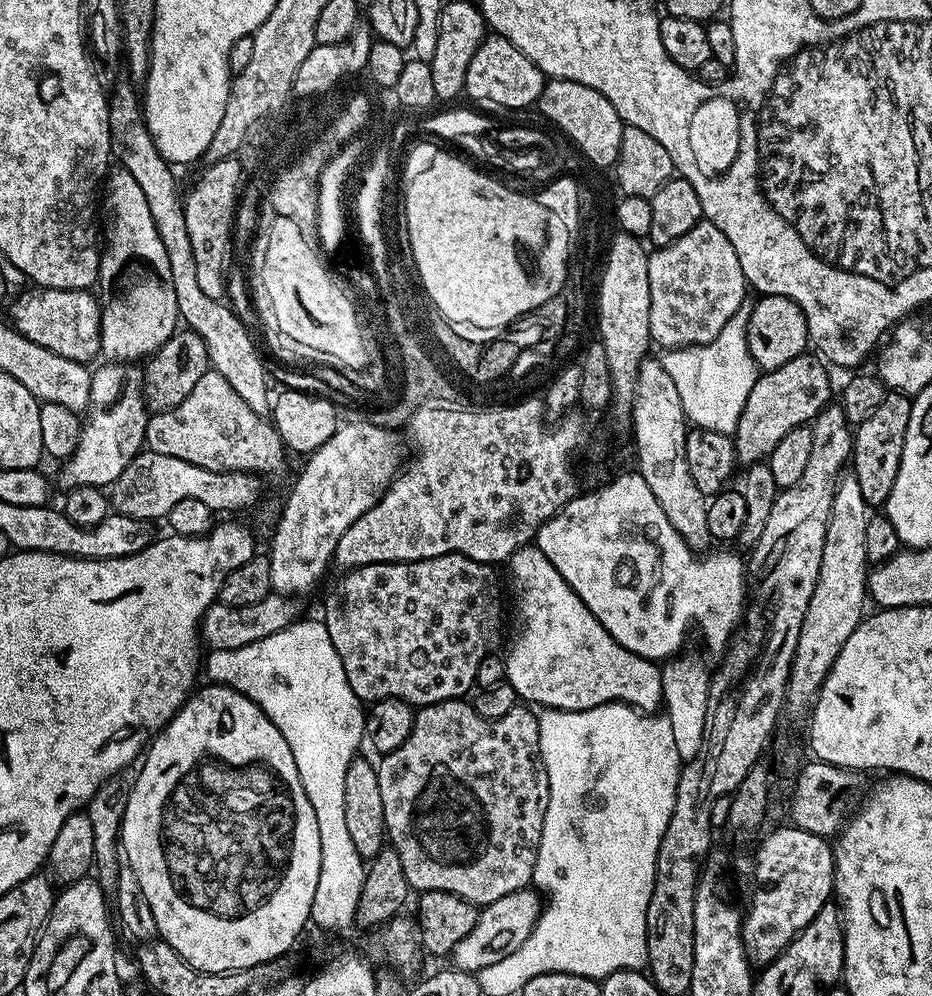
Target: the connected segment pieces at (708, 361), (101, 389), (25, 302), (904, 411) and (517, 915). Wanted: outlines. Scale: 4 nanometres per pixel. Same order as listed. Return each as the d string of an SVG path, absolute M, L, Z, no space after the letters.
M739 308L722 326L722 334L705 344L695 344L689 348L669 348L659 357L660 365L670 374L675 388L678 389L678 398L682 398L682 410L689 425L714 430L715 432L736 431L738 418L742 414L742 406L746 406L746 398L750 398L750 390L754 386L758 375L758 369L754 358L746 346L746 326L748 325L749 309Z
M104 362L101 365L100 369L92 372L90 402L86 409L86 419L80 429L78 446L74 450L74 454L70 454L68 459L59 465L60 484L64 490L73 488L107 489L115 484L122 474L122 470L126 470L126 466L130 466L132 459L141 452L146 444L146 430L150 413L144 402L143 371L132 362Z
M40 288L24 292L16 301L13 299L10 323L18 334L30 338L30 342L38 342L38 346L46 346L46 350L54 350L62 358L70 358L74 362L87 365L88 360L101 355L100 350L100 309L101 301L95 300L91 291L75 288Z
M889 391L882 398L878 410L874 410L866 422L855 425L850 468L868 506L883 506L890 490L894 490L894 478L898 478L898 466L902 462L902 446L906 442L906 426L910 426L911 409L912 400L905 393Z
M531 887L520 888L517 892L498 898L498 902L483 905L474 922L474 930L470 930L470 934L466 934L466 938L452 948L450 960L456 963L453 965L459 971L473 974L481 972L486 966L494 966L494 962L502 962L506 954L514 954L514 950L518 950L518 946L530 938L541 911L541 897Z

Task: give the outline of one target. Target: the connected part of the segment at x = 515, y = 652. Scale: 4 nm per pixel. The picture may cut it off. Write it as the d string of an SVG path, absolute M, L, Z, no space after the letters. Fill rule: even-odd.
M519 548L507 560L506 568L512 571L516 617L512 620L512 641L504 656L504 675L521 701L567 712L613 702L629 704L645 714L661 707L661 665L623 648L590 614L582 598L574 594L540 548Z

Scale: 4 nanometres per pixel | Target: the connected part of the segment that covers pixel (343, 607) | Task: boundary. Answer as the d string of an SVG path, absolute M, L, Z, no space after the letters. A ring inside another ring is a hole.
M451 552L449 556L409 560L399 564L367 564L361 568L345 571L344 577L333 586L332 593L324 600L322 619L326 630L330 630L330 642L334 642L338 658L342 658L342 670L346 670L346 682L350 690L354 690L354 694L362 702L405 700L413 706L437 704L467 697L476 683L478 662L493 655L495 648L492 647L500 640L500 584L496 581L496 571L497 569L491 564L483 564L457 552Z

